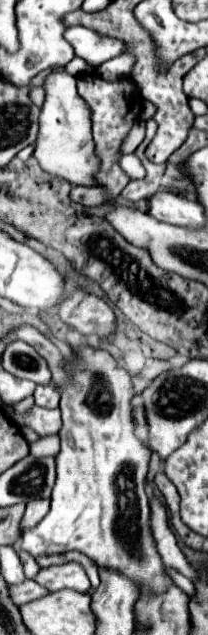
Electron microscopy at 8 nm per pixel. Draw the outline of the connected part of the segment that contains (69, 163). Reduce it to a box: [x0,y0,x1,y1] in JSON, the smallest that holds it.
[35,71,99,185]

